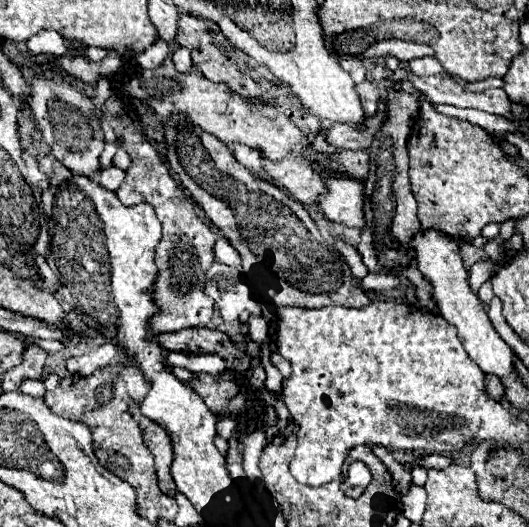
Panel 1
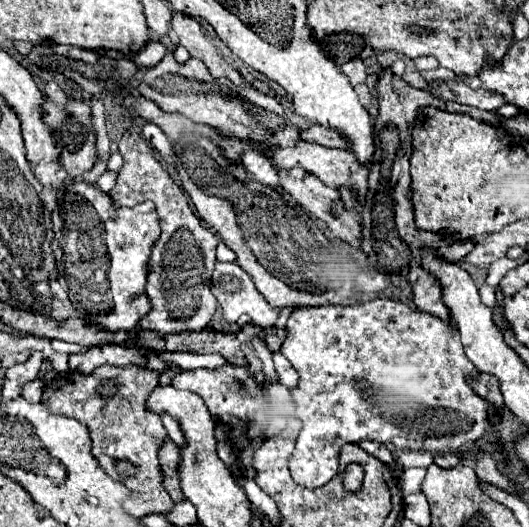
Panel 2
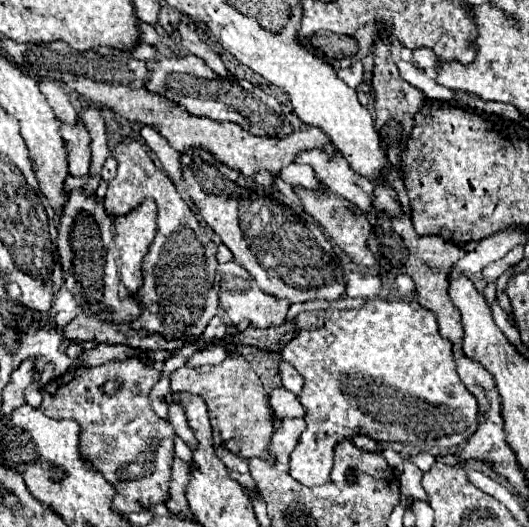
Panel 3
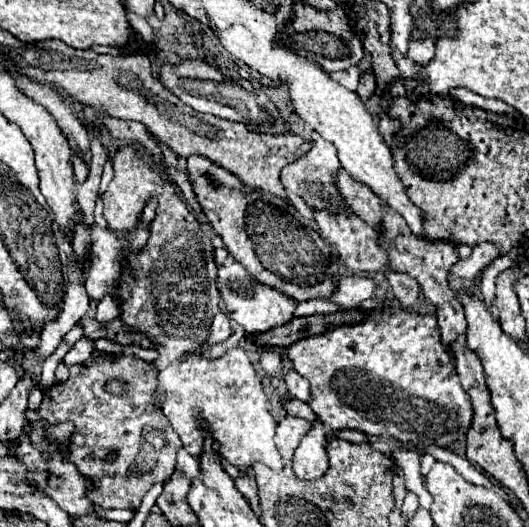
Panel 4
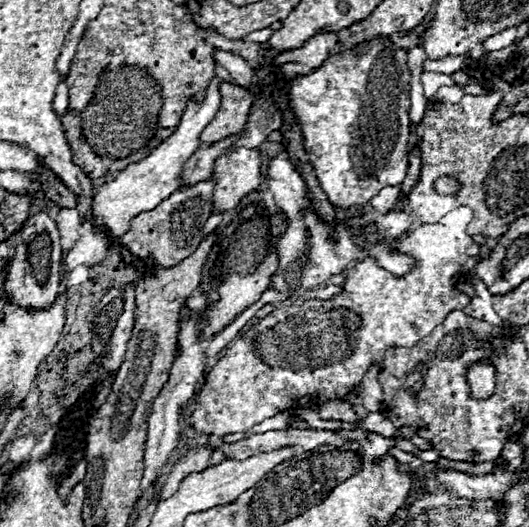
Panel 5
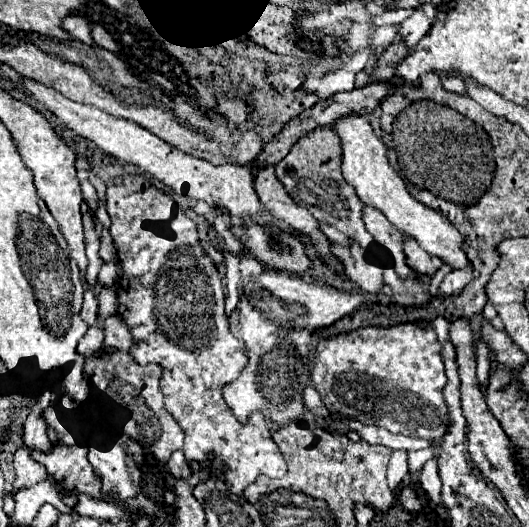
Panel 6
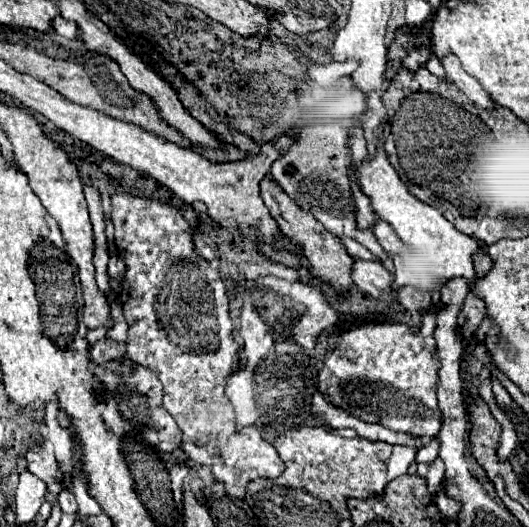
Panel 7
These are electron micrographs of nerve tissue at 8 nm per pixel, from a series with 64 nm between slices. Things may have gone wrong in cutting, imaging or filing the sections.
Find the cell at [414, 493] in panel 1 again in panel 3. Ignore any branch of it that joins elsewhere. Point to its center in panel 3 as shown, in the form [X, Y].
[424, 512]

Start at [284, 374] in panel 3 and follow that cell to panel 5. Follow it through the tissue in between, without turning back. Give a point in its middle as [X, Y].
[387, 196]

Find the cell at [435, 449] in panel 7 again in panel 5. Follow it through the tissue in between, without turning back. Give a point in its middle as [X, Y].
[432, 81]

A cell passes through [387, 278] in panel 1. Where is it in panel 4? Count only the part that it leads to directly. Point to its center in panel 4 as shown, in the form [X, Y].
[353, 290]

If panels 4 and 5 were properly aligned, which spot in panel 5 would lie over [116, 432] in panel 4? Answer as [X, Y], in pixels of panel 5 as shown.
[458, 378]

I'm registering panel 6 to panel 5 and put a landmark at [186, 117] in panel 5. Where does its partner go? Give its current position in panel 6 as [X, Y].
[423, 214]

